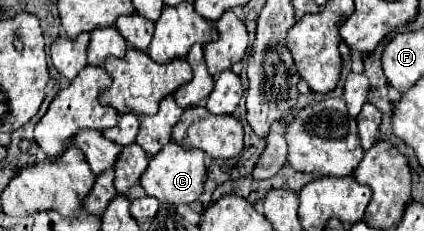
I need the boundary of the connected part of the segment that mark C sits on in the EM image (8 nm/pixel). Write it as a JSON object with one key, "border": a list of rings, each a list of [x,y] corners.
{"border":[[[171,141],[171,145],[165,145],[157,157],[151,157],[149,169],[141,175],[141,187],[145,189],[145,195],[159,199],[159,203],[167,207],[177,205],[191,205],[199,199],[203,193],[203,185],[207,181],[207,165],[205,165],[205,153],[199,149],[181,149],[177,143]]]}

